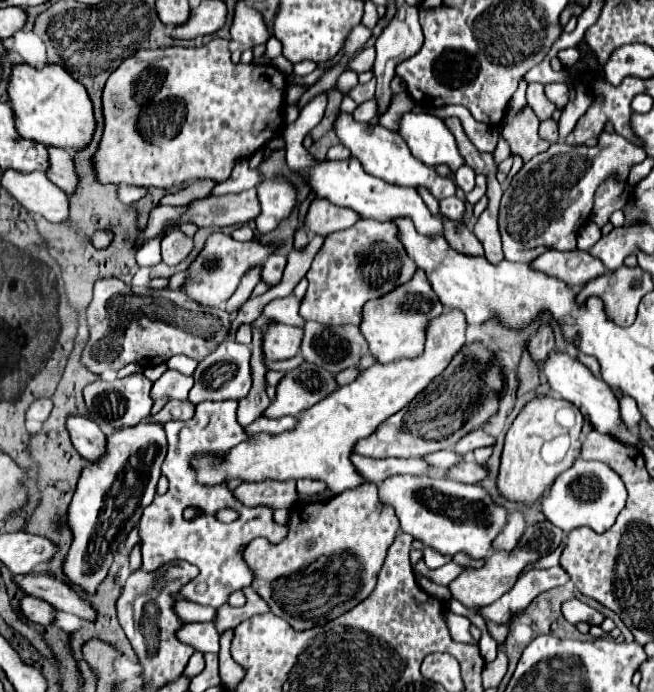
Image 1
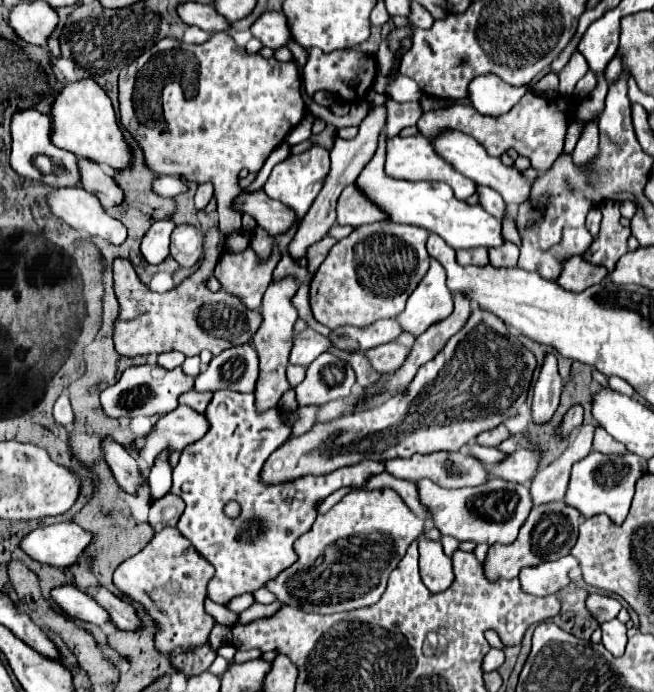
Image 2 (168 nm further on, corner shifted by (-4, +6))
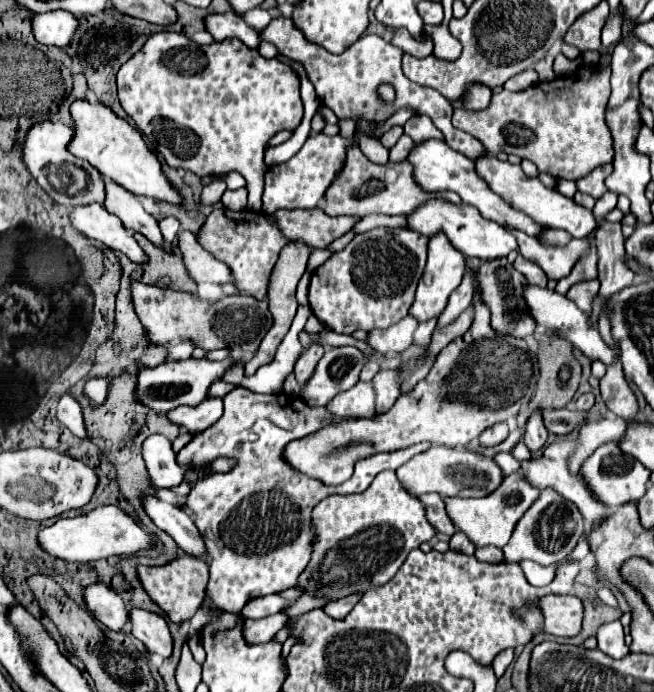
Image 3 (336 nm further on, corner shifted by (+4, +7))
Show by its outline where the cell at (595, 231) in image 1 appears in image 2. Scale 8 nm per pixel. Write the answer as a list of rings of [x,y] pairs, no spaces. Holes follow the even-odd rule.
[[[595,205],[587,215],[587,229],[591,231],[593,237],[597,237],[597,233],[599,233],[599,223],[601,223],[601,209]]]

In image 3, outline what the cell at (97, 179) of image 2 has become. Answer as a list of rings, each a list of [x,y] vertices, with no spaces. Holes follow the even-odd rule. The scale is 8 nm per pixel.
[[[103,178],[103,182],[105,182],[105,198],[107,198],[107,200],[103,200],[103,208],[107,212],[115,214],[129,230],[135,230],[135,232],[141,232],[143,236],[147,236],[155,246],[169,248],[169,246],[165,246],[163,238],[161,238],[157,220],[143,210],[143,206],[135,200],[135,196],[131,192],[127,192],[125,188],[121,188],[119,184],[115,184],[113,180]]]

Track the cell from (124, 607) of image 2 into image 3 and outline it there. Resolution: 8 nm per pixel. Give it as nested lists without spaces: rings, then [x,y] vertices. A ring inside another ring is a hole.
[[[131,608],[129,620],[131,620],[131,634],[139,638],[147,650],[161,654],[163,658],[171,656],[171,634],[165,618],[161,618],[155,612]]]

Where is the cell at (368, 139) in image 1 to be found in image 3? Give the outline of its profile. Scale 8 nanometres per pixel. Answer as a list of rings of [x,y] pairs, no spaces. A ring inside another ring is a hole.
[[[425,140],[423,144],[415,144],[409,150],[409,154],[407,154],[407,162],[413,166],[415,182],[425,192],[445,192],[445,190],[457,192],[465,204],[475,206],[489,220],[495,220],[499,224],[507,224],[507,226],[519,228],[519,230],[527,232],[529,236],[537,236],[541,232],[541,226],[539,224],[535,224],[523,212],[513,210],[507,202],[503,202],[501,196],[497,196],[495,192],[489,190],[489,186],[475,174],[473,160],[467,160],[467,156],[463,156],[463,154],[447,148],[445,142],[441,142],[441,140]]]

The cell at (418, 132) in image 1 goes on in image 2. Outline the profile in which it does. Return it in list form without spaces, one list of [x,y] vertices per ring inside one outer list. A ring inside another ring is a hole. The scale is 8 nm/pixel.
[[[443,133],[443,137],[435,137],[435,149],[439,149],[439,155],[447,157],[447,161],[451,161],[451,165],[455,165],[455,169],[459,169],[459,173],[467,175],[469,179],[473,179],[479,185],[499,191],[507,205],[521,205],[529,199],[531,181],[527,181],[515,165],[507,167],[501,163],[499,157],[491,157],[485,151],[485,147],[481,143],[477,143],[473,137],[467,137],[463,133]]]

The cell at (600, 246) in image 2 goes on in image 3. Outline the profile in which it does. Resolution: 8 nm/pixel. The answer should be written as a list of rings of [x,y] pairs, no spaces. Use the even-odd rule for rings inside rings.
[[[591,246],[589,252],[587,252],[587,260],[577,260],[571,274],[561,278],[557,282],[557,292],[559,294],[565,294],[569,286],[577,284],[577,282],[583,282],[583,280],[591,280],[591,278],[597,278],[597,248]]]

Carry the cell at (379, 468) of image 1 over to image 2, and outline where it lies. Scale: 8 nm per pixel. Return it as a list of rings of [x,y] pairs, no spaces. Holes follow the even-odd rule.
[[[429,453],[429,455],[415,455],[411,459],[391,459],[387,461],[387,471],[399,479],[407,481],[421,481],[421,479],[431,479],[441,487],[447,489],[461,489],[461,487],[477,487],[487,481],[487,467],[473,455],[469,453]]]

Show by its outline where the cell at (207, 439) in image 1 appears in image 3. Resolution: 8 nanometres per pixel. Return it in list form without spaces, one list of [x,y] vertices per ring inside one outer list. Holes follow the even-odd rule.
[[[235,388],[227,396],[223,396],[225,412],[219,422],[215,422],[205,432],[193,436],[193,440],[177,454],[179,464],[187,466],[185,480],[189,482],[191,490],[187,494],[185,504],[181,506],[185,512],[195,516],[195,526],[199,528],[205,540],[205,556],[209,560],[209,584],[207,584],[207,598],[221,610],[239,614],[241,608],[249,598],[275,594],[297,584],[297,576],[309,562],[311,556],[311,510],[317,502],[327,498],[329,494],[353,494],[363,492],[369,488],[373,478],[383,470],[397,470],[403,462],[407,462],[413,454],[427,450],[431,444],[417,444],[407,450],[397,452],[383,452],[359,460],[354,466],[350,479],[337,486],[325,486],[323,482],[309,478],[281,460],[281,450],[293,438],[303,438],[319,430],[329,422],[339,422],[341,418],[333,418],[325,412],[325,408],[311,408],[305,404],[303,398],[295,398],[289,394],[255,394],[247,388]],[[217,458],[233,458],[235,466],[229,472],[219,474],[203,474]]]

